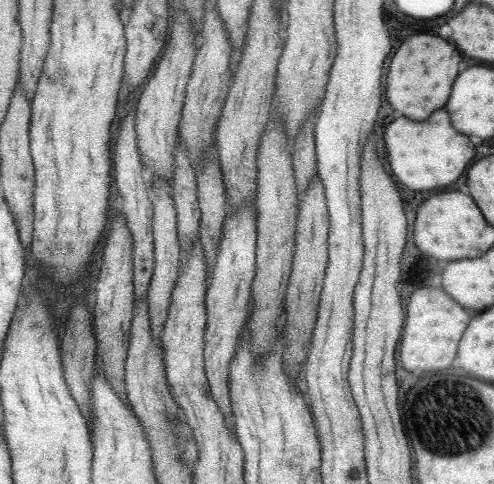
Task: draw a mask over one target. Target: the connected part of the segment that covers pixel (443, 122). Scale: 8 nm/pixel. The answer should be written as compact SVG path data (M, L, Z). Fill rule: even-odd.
M445 110L433 112L423 122L413 122L407 118L397 118L385 128L383 134L382 158L393 176L411 190L431 190L437 186L447 186L461 176L473 158L473 144L467 136L451 128Z

